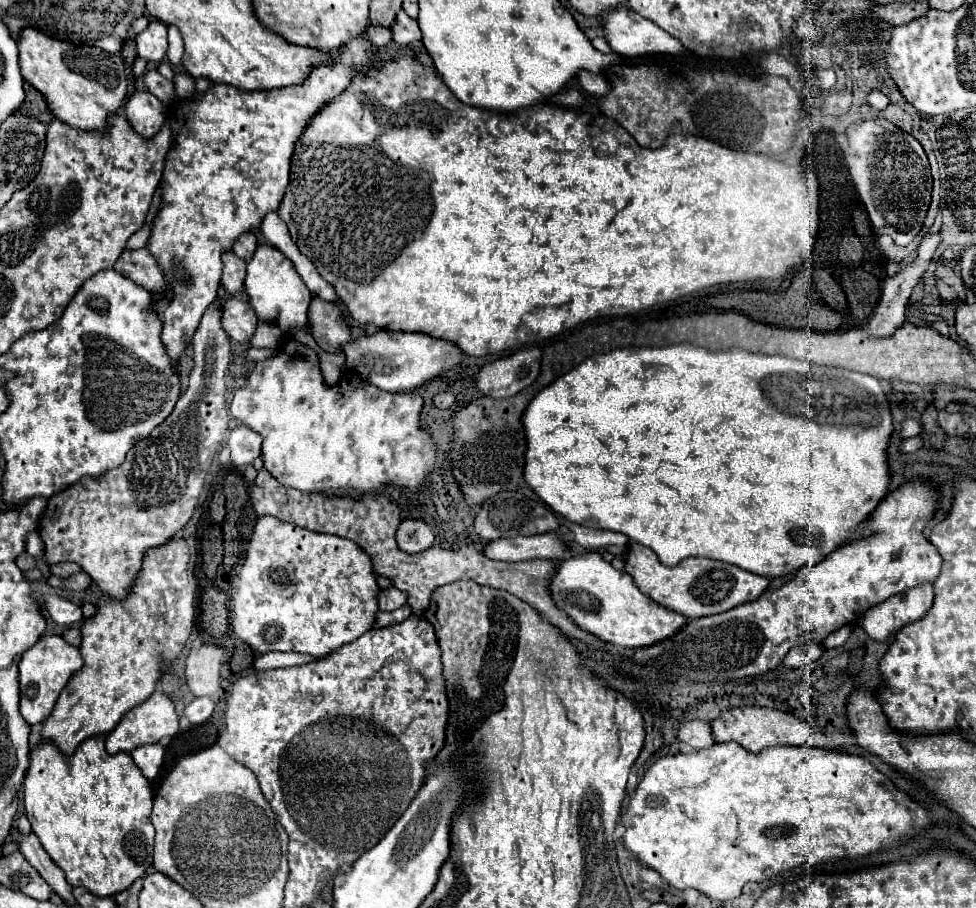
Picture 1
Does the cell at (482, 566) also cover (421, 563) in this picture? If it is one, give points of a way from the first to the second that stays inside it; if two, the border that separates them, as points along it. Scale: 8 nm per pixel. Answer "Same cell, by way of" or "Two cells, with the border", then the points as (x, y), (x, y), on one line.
Same cell, by way of (452, 556)

